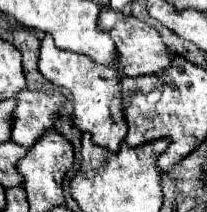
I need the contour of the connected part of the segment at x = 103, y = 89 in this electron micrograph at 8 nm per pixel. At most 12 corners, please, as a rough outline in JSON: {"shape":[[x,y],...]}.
{"shape":[[42,39],[38,69],[70,89],[74,129],[116,153],[128,131],[116,71]]}

